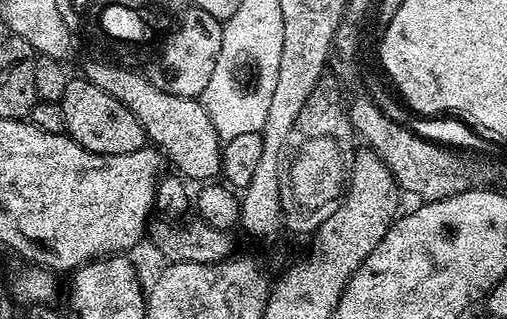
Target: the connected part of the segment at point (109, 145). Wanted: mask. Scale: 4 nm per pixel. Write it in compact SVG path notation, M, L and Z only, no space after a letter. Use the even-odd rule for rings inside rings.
M84 78L70 79L59 103L65 119L65 132L79 146L104 156L131 154L135 150L146 147L145 130L136 120L135 114L106 90L93 85L91 81Z

